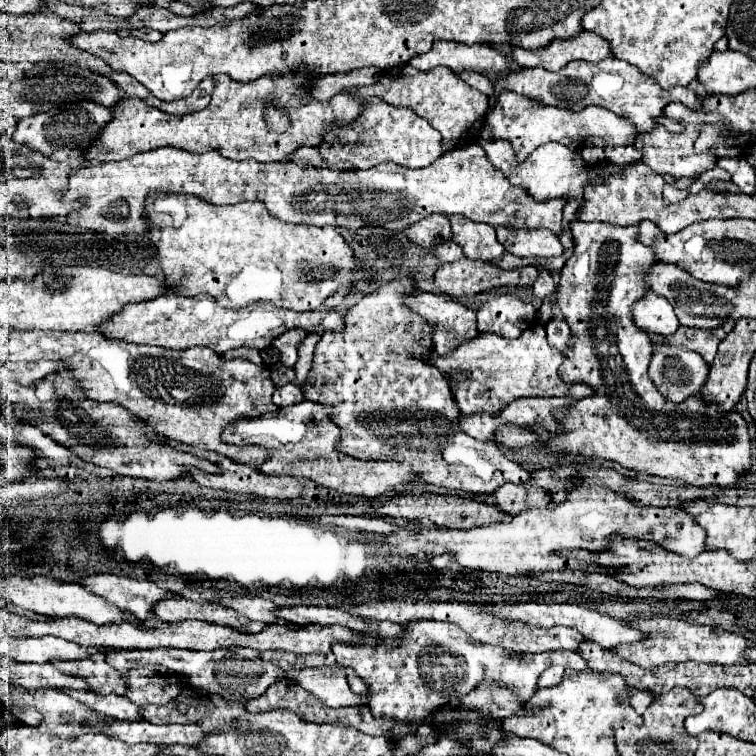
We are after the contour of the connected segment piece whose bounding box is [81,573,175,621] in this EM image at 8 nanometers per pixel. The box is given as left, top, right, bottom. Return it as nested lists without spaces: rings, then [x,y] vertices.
[[[91,575],[81,581],[87,589],[93,593],[99,593],[107,597],[107,601],[115,601],[121,609],[127,609],[135,613],[141,621],[155,617],[153,607],[159,601],[175,597],[173,593],[161,589],[153,581],[139,581],[139,579],[129,579],[129,577],[119,577],[119,575]]]

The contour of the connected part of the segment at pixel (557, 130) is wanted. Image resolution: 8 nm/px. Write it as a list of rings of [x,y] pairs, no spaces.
[[[511,91],[499,93],[495,107],[485,117],[485,125],[491,129],[491,135],[495,139],[511,141],[517,161],[524,161],[531,151],[535,151],[539,145],[549,143],[549,141],[557,141],[575,151],[581,151],[583,147],[589,147],[589,145],[595,145],[595,147],[633,145],[633,141],[637,137],[635,127],[627,119],[617,117],[607,109],[587,107],[579,113],[571,113],[571,111],[557,109],[557,107],[531,105],[531,101],[527,101],[527,97],[521,97]]]

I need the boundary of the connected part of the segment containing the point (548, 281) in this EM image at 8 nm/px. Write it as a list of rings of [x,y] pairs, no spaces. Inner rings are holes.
[[[539,271],[538,277],[533,285],[533,294],[542,300],[547,298],[551,301],[555,291],[556,285],[552,275],[546,271]]]

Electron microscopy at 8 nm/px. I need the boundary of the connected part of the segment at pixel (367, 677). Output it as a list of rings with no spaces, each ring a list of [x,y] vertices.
[[[415,621],[405,627],[403,637],[383,639],[383,645],[333,645],[331,651],[339,665],[351,667],[369,685],[369,709],[373,717],[383,715],[393,719],[387,735],[395,741],[415,735],[425,715],[443,705],[455,705],[461,697],[481,685],[481,681],[509,689],[521,703],[525,703],[537,691],[537,679],[547,667],[563,665],[575,671],[585,671],[585,661],[577,651],[545,651],[535,655],[515,653],[479,643],[461,627],[445,621]]]

